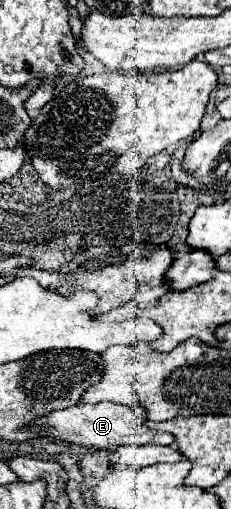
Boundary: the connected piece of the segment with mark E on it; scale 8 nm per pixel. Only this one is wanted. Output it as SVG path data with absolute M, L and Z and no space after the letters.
M98 402L98 404L74 404L64 410L52 410L50 414L38 418L38 426L48 426L52 432L48 438L74 442L86 448L102 448L102 450L116 450L122 444L142 446L142 444L174 444L174 436L168 432L150 430L146 426L146 410L136 406L124 406L114 402Z

